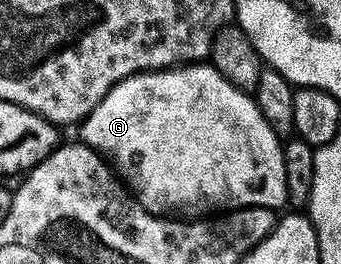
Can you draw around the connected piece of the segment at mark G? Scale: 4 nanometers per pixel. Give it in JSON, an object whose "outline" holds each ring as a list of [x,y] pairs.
{"outline":[[[195,63],[193,65],[183,65],[172,69],[159,69],[157,73],[137,73],[134,77],[124,79],[120,83],[116,83],[112,87],[112,91],[108,91],[108,95],[104,95],[104,99],[100,99],[100,103],[86,116],[86,120],[81,122],[82,129],[81,140],[89,145],[95,153],[101,155],[116,170],[117,176],[128,186],[135,201],[139,201],[149,213],[157,213],[159,217],[168,217],[171,219],[198,219],[203,215],[214,215],[219,211],[229,211],[231,209],[247,209],[248,207],[264,207],[265,209],[281,210],[281,205],[287,204],[286,200],[286,180],[284,179],[284,159],[282,158],[283,142],[272,131],[272,127],[268,127],[268,123],[264,119],[264,115],[260,115],[258,105],[255,103],[253,96],[249,92],[238,89],[232,83],[228,83],[228,79],[224,79],[224,75],[220,75],[220,71],[216,71],[214,66],[209,63]]]}

